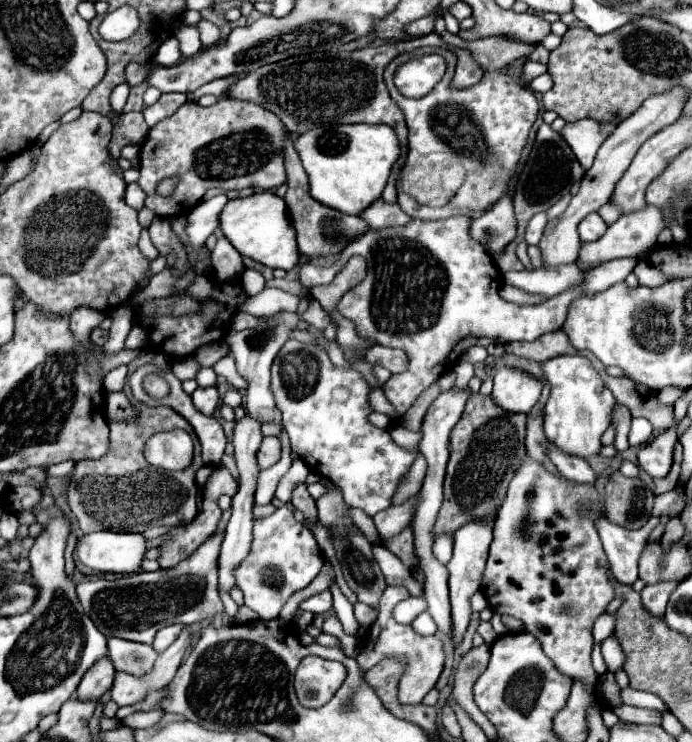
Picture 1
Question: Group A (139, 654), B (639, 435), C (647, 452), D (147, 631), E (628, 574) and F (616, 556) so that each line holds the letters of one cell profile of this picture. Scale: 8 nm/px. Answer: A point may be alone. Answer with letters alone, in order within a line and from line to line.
A
B
C
D
E F

